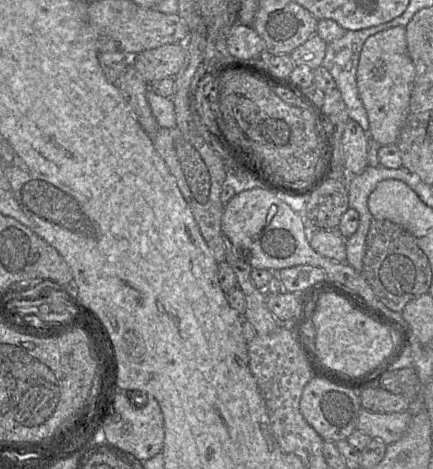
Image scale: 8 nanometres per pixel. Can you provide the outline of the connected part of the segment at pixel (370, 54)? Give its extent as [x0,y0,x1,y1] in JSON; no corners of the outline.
[357,27,416,146]

